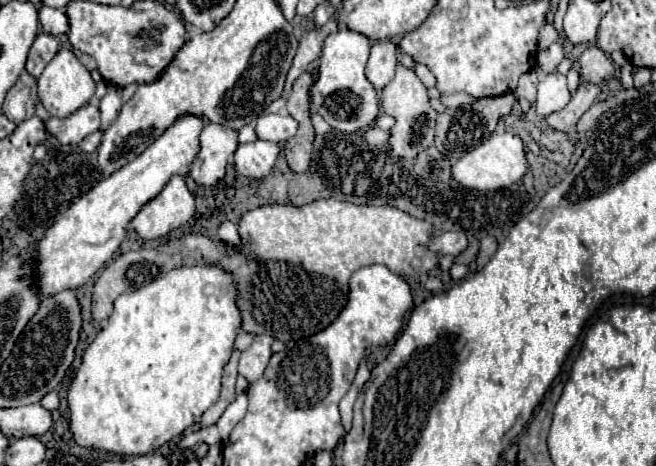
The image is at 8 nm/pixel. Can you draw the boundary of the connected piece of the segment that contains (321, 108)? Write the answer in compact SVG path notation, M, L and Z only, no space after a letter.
M339 30L325 40L325 46L321 52L319 74L311 88L313 110L343 134L349 134L349 132L363 134L365 128L373 126L379 116L379 108L381 108L379 92L365 76L369 48L371 48L371 42L363 34L353 30Z

